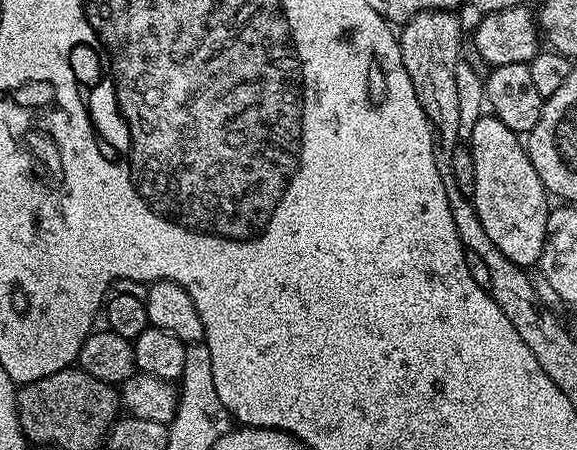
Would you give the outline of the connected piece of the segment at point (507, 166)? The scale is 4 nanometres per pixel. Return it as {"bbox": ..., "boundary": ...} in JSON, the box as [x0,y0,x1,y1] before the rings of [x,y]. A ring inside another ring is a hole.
{"bbox":[468,115,551,265],"boundary":[[[485,115],[471,126],[468,141],[472,164],[476,166],[474,209],[480,214],[488,238],[492,238],[504,258],[513,264],[537,265],[545,246],[551,201],[540,182],[540,174],[536,174],[536,166],[532,166],[527,145],[518,141],[519,133],[504,126],[497,116]]]}

